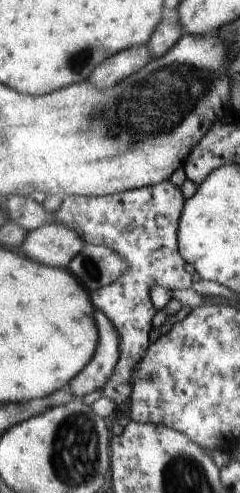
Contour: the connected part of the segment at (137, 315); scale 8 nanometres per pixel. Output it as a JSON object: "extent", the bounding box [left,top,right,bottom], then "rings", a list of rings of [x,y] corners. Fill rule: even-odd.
{"extent":[52,179,193,407],"rings":[[[167,179],[155,186],[134,188],[133,190],[124,190],[117,194],[100,197],[66,195],[63,197],[59,210],[52,214],[55,223],[72,230],[84,243],[101,245],[115,250],[127,264],[127,270],[121,274],[117,281],[90,293],[93,306],[105,314],[111,320],[111,324],[115,326],[115,330],[119,332],[119,360],[111,378],[107,380],[107,384],[102,388],[104,396],[111,398],[117,407],[125,404],[127,398],[131,396],[131,370],[145,356],[147,347],[155,335],[152,328],[152,318],[157,310],[149,298],[151,288],[161,285],[163,288],[173,291],[177,288],[193,287],[191,275],[185,269],[186,262],[181,256],[179,244],[177,244],[179,219],[185,201],[181,189]]]}

